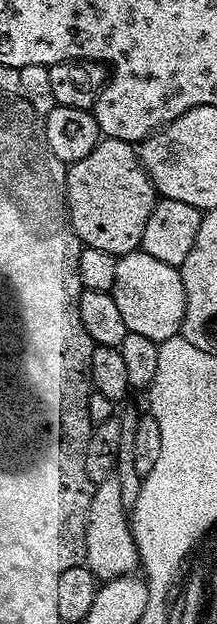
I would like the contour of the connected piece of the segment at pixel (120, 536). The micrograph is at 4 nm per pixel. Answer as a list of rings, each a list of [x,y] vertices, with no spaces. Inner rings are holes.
[[[115,476],[97,482],[90,494],[86,516],[86,555],[84,564],[94,572],[99,582],[117,577],[129,577],[139,568],[138,548],[131,518],[120,496],[120,484]]]

